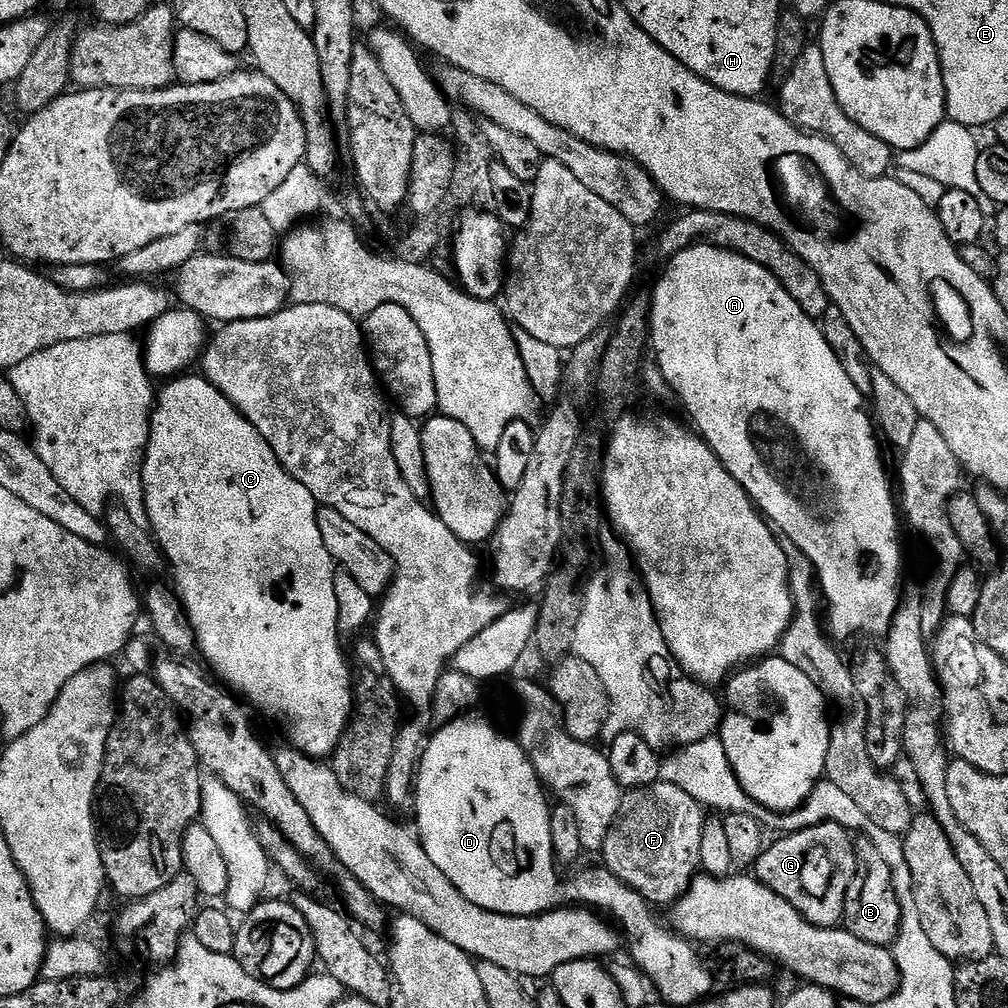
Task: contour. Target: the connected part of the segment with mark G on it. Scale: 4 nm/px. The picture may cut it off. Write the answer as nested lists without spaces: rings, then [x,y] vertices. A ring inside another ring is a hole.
[[[837,824],[810,826],[769,843],[754,865],[754,875],[790,902],[815,928],[834,928],[844,919],[844,903],[856,873],[856,846],[848,829]]]

